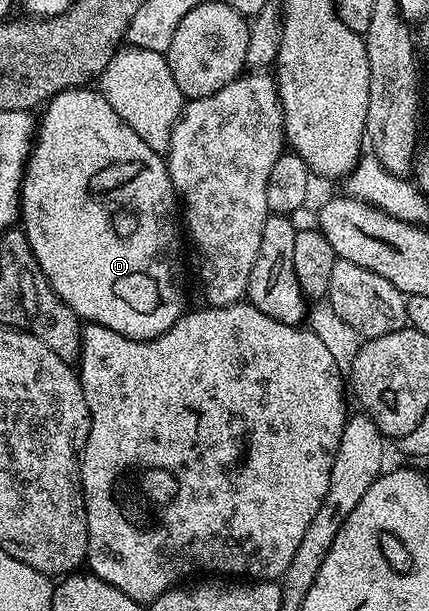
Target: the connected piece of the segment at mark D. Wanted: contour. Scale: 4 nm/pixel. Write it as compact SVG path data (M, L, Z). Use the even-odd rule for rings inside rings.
M95 87L71 88L60 92L48 101L43 112L44 117L41 115L38 120L32 152L28 155L28 162L24 166L18 217L42 274L50 282L52 292L58 294L58 298L62 298L62 302L66 302L66 306L70 306L70 310L74 310L81 321L106 326L131 340L153 340L166 334L166 330L170 330L170 326L174 326L174 322L178 322L178 318L184 315L186 305L179 286L175 284L176 264L172 261L172 252L180 248L182 228L178 223L178 193L176 187L172 185L165 157L159 152L150 150L150 146L146 146L146 142L142 142L142 138L138 138L138 134L134 134L134 130L130 130L130 126L126 126L122 118L118 118L114 106L110 106L110 102L106 102L104 95Z

